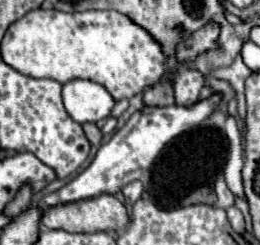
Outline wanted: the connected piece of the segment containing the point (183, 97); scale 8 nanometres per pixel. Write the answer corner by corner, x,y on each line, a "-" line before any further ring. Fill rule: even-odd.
180,69
176,75
170,77
174,83
174,95
178,105
190,105
198,99
200,89
204,87
204,75
192,69

